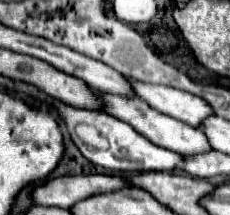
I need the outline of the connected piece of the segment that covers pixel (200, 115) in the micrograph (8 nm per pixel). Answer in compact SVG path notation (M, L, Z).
M126 77L130 83L134 95L144 99L152 109L170 115L178 121L184 121L188 125L200 127L200 123L212 115L210 105L204 99L198 99L196 95L190 95L188 91L180 91L174 87L164 87L164 85L152 85L152 83L142 83L138 79Z

